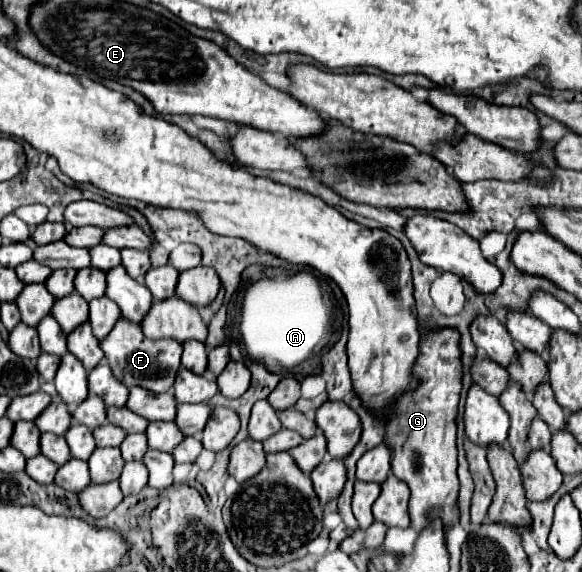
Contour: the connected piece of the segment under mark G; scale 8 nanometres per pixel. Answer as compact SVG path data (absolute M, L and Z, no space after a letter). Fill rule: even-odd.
M437 330L421 338L421 354L415 364L415 374L423 380L421 386L415 392L409 392L407 396L399 398L397 414L391 418L385 426L387 430L387 444L393 450L391 468L397 478L407 482L411 490L409 500L409 516L411 516L411 528L419 534L425 526L429 526L431 520L441 520L443 528L449 530L451 522L459 520L459 478L457 478L457 446L455 446L455 414L457 414L457 402L461 392L461 362L459 362L461 350L459 350L459 334L455 330Z

